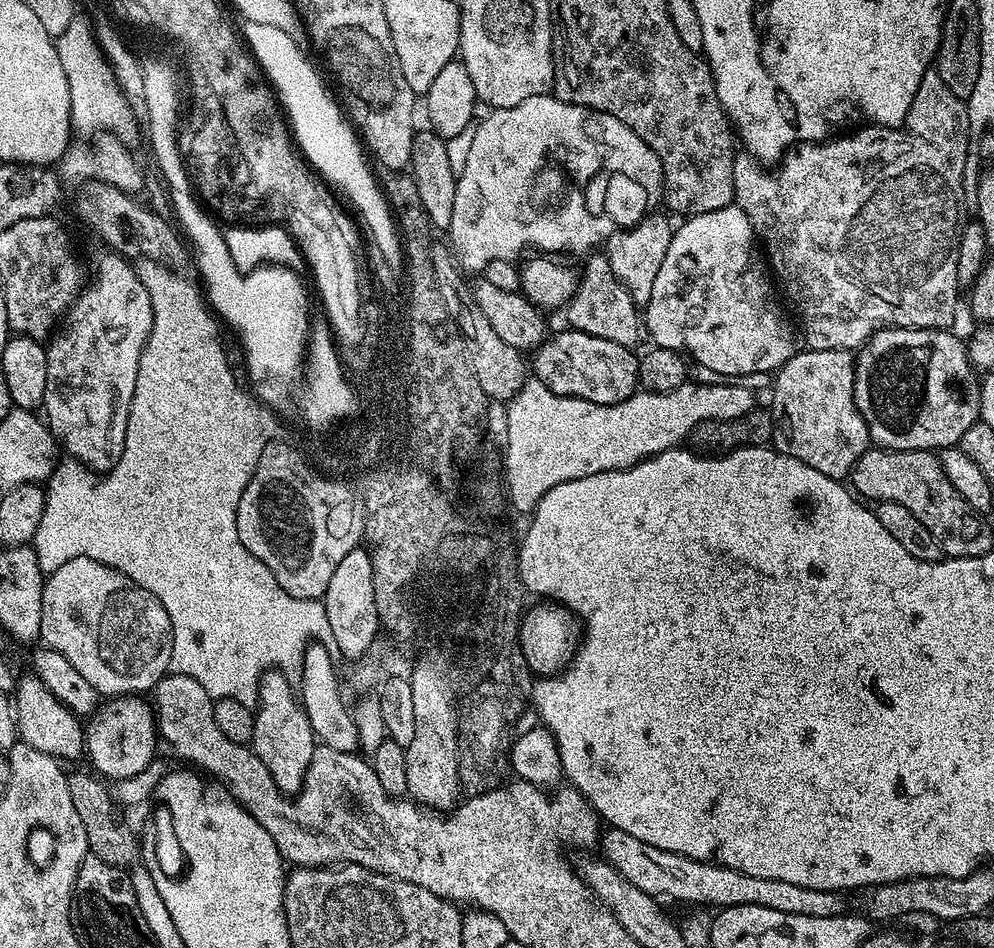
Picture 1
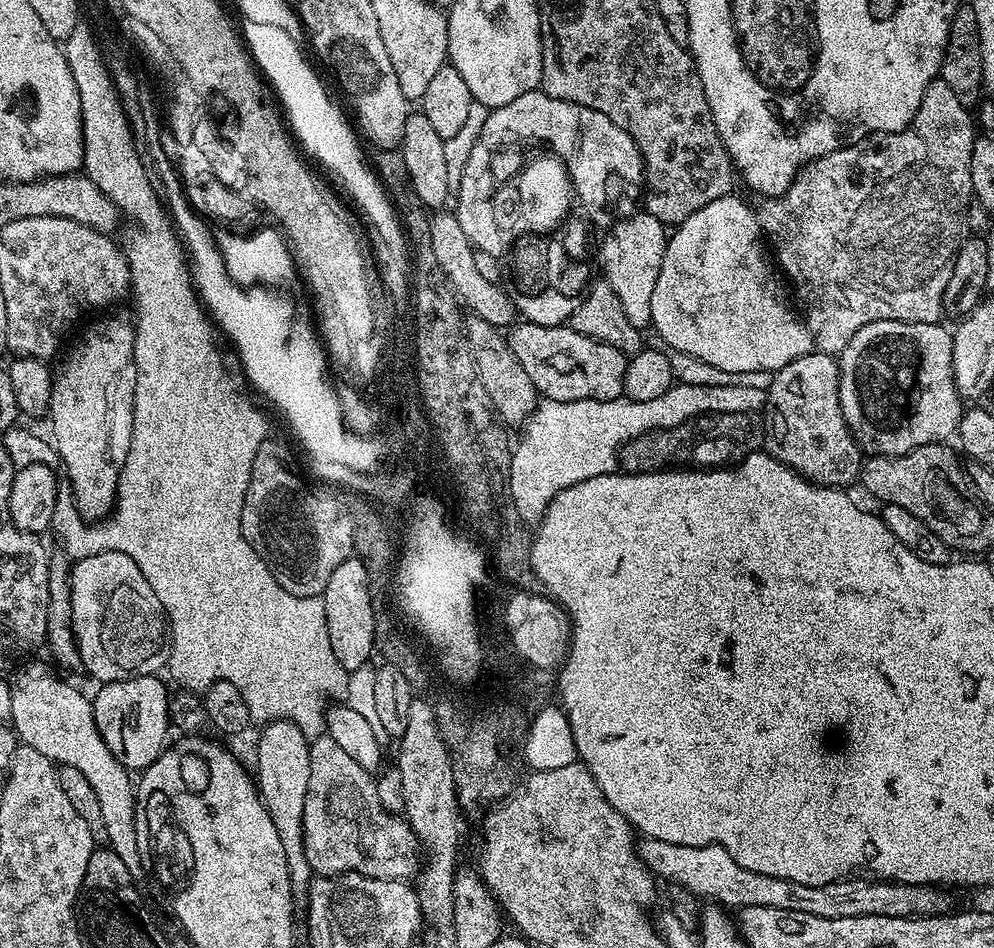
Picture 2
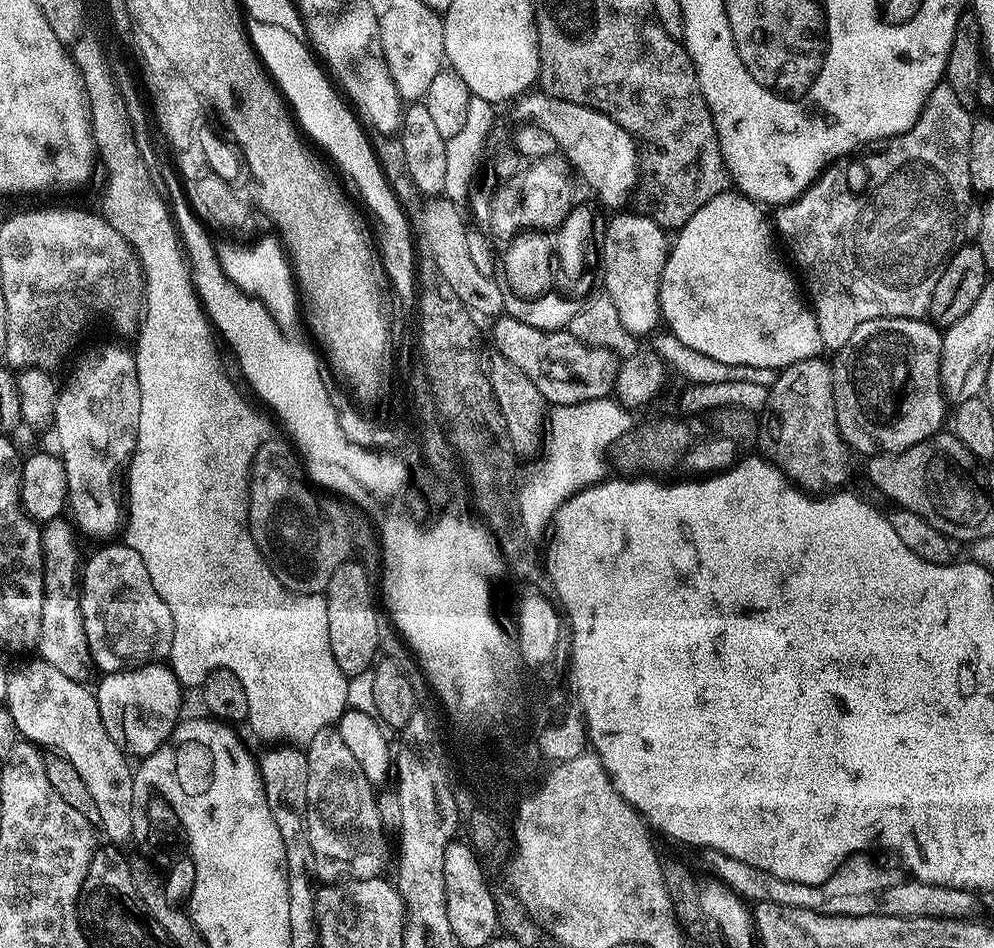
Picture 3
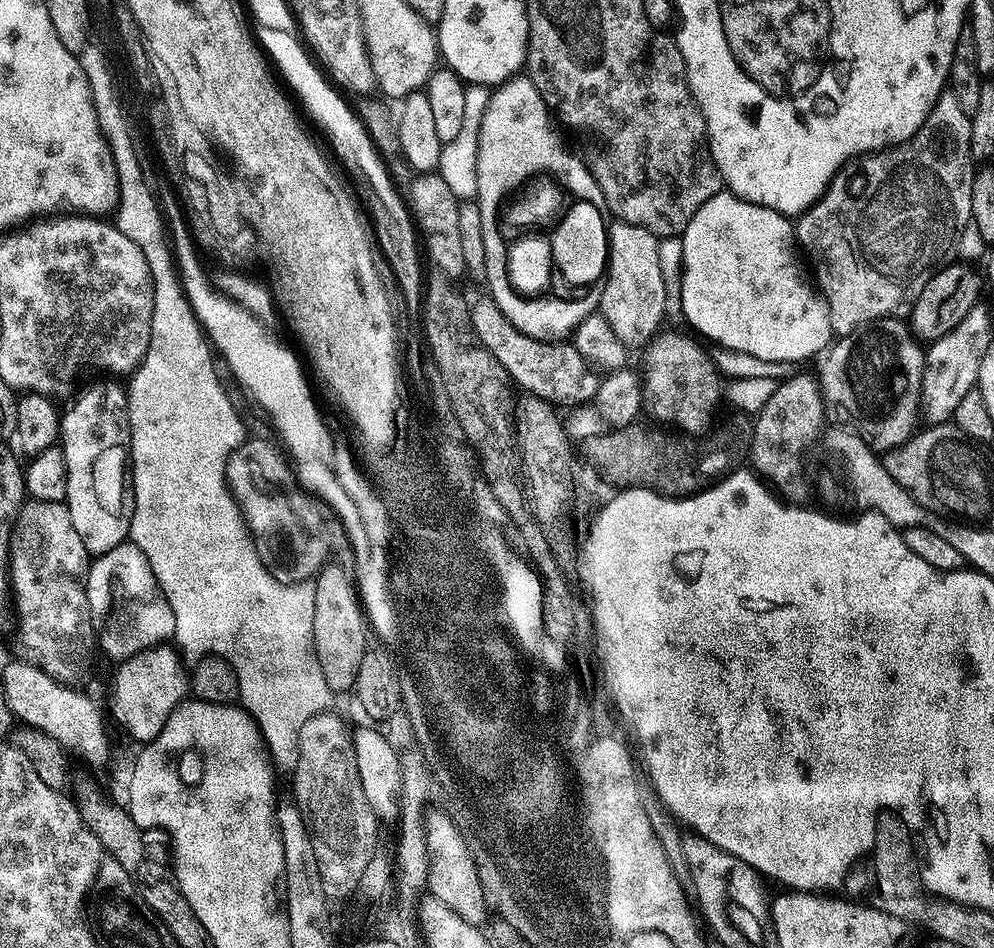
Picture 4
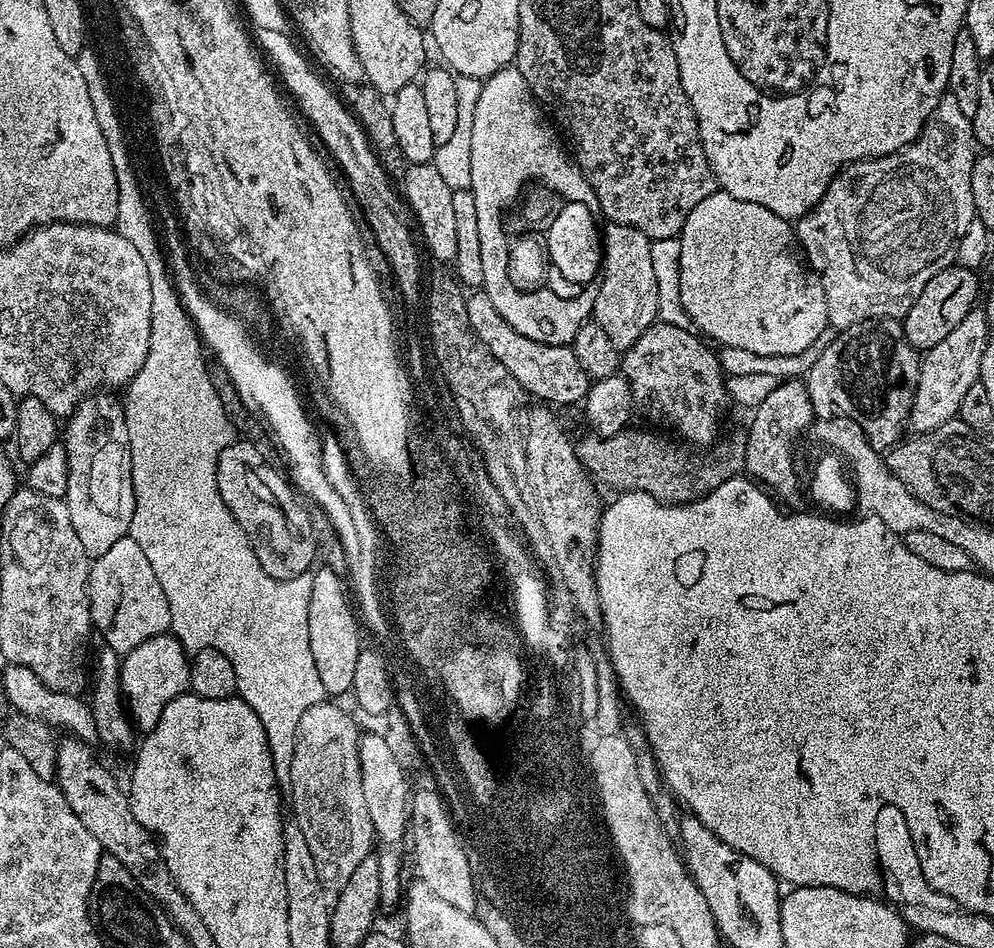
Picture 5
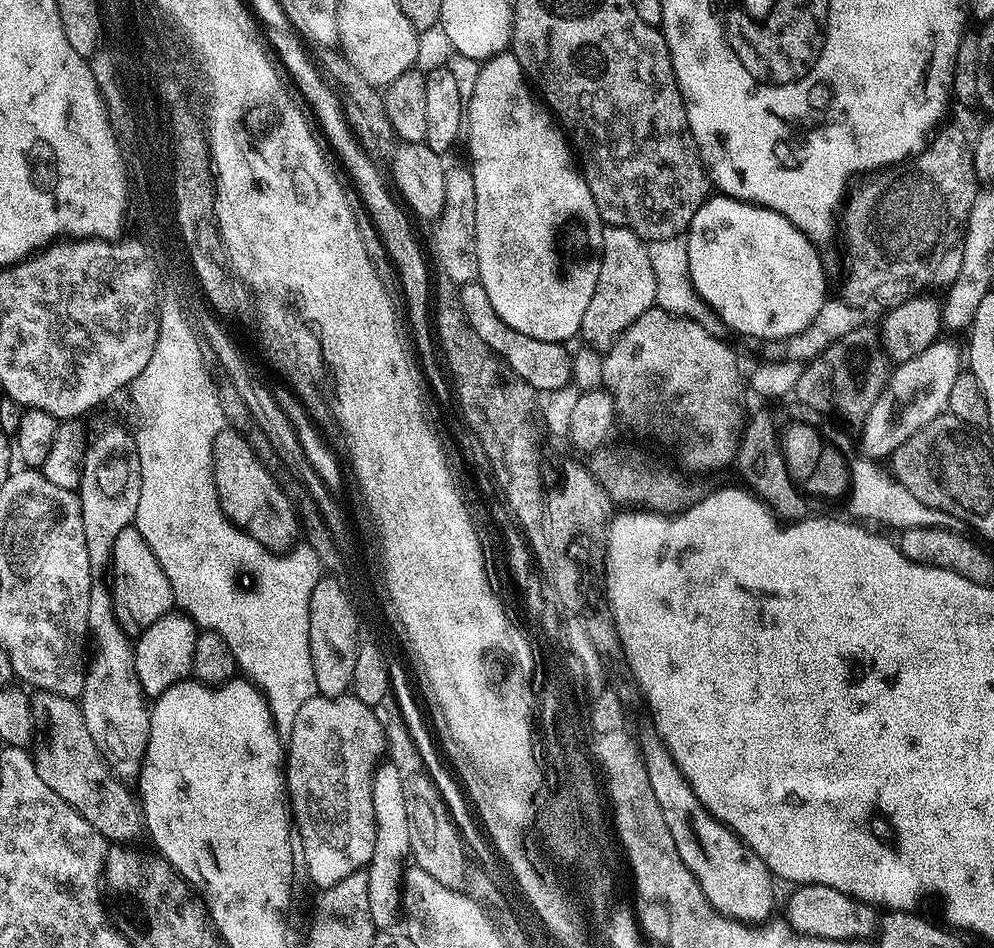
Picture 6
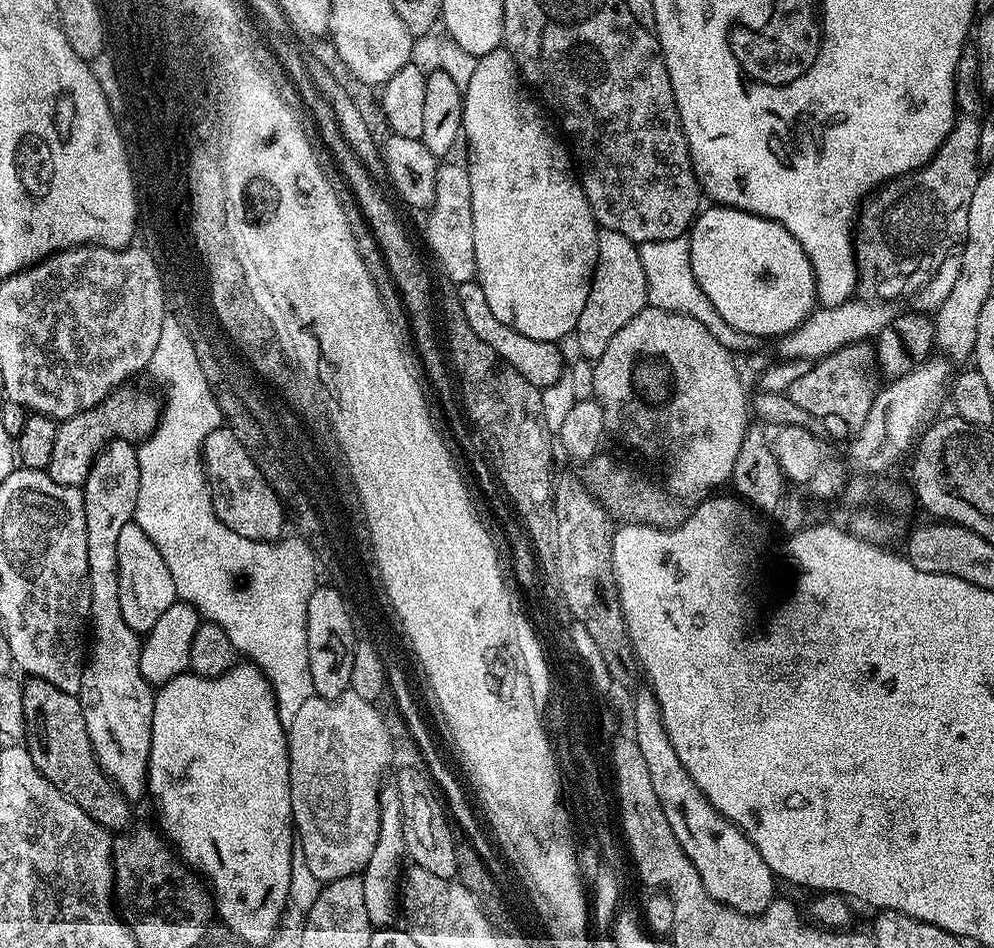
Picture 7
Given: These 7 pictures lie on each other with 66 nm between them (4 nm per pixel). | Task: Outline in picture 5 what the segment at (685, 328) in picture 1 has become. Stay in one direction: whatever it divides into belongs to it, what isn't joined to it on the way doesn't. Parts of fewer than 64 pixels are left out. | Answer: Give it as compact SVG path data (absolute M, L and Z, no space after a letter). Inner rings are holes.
M717 190L710 194L710 198L702 198L702 202L698 202L698 206L694 206L694 210L690 210L690 218L686 218L686 226L680 231L678 239L680 241L680 301L687 319L689 321L692 319L697 324L695 327L705 337L713 336L719 343L718 345L742 347L760 355L796 355L801 354L807 348L813 347L817 343L815 340L824 331L829 331L826 294L822 290L819 280L816 279L816 273L806 263L805 257L798 247L793 225L785 220L783 216L766 210L766 206L761 204L739 200L726 191Z

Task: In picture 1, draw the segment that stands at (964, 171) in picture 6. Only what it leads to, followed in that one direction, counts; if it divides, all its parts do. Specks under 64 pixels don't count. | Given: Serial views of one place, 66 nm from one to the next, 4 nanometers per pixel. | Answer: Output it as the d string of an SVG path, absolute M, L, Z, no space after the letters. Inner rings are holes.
M930 70L930 71L928 71L928 72L927 72L927 73L926 73L926 75L924 75L924 77L923 77L923 78L922 78L922 82L921 82L921 83L920 83L920 85L919 85L919 86L918 86L918 94L914 94L914 102L913 102L913 103L912 103L912 105L911 105L911 106L910 106L910 110L909 110L909 111L908 111L908 113L907 113L907 114L906 114L906 118L905 118L905 119L904 119L904 123L903 123L903 124L901 124L901 125L899 125L899 126L864 126L864 127L868 127L868 128L860 128L860 129L858 129L858 130L857 130L857 132L856 132L856 133L854 133L854 134L853 134L853 136L840 136L840 137L838 137L838 138L837 138L837 140L835 140L835 138L829 138L829 139L827 139L827 140L825 140L825 141L823 141L823 142L801 142L801 143L799 143L799 144L797 144L797 145L796 145L796 147L795 147L795 148L793 148L793 149L791 149L791 151L789 151L789 152L788 152L788 153L787 153L787 155L785 155L785 157L784 157L784 159L783 159L783 160L781 160L781 161L779 161L779 164L778 164L778 167L777 167L777 168L776 168L776 169L775 169L775 170L765 170L765 169L764 169L764 168L763 168L763 167L761 167L761 165L760 165L760 164L759 164L759 163L757 163L757 161L755 161L755 160L753 160L753 159L752 159L752 157L751 157L751 156L749 156L749 155L747 155L747 154L740 154L740 155L737 155L737 158L736 158L736 161L735 161L735 162L734 162L734 204L735 204L735 207L738 207L738 208L741 208L741 210L743 210L743 212L744 212L744 213L745 213L745 214L746 214L746 218L747 218L747 219L748 219L748 220L749 220L749 221L750 221L750 222L751 222L751 223L752 223L752 230L753 230L753 233L755 233L755 235L756 235L756 236L757 236L757 237L758 237L758 240L759 240L759 243L760 243L760 240L761 240L761 242L762 242L762 243L764 243L764 244L765 244L765 246L766 246L766 247L768 247L768 260L769 260L769 261L768 261L768 260L767 260L767 263L768 263L768 264L769 264L769 265L770 265L770 268L771 268L771 264L770 264L770 263L772 263L772 268L773 268L773 270L774 270L774 271L776 271L776 276L777 276L777 278L778 278L778 279L780 279L780 280L781 280L781 282L782 282L782 283L784 283L784 292L785 292L785 294L786 294L786 295L788 295L788 300L789 300L789 302L790 302L790 303L792 303L792 304L796 304L796 312L797 312L797 314L798 314L798 315L800 315L800 320L801 320L801 322L802 322L802 323L804 323L804 336L803 336L803 332L802 332L802 340L803 340L803 343L804 343L804 340L805 340L805 342L806 342L806 343L805 343L805 345L807 345L807 347L808 347L808 348L813 348L813 349L814 349L814 350L838 350L838 349L839 349L839 348L846 348L846 349L849 349L849 350L856 350L856 349L859 349L859 347L860 347L860 345L861 345L861 344L865 344L865 342L867 342L867 340L868 340L868 339L869 339L869 338L871 338L871 336L873 336L873 335L874 335L874 334L875 334L875 332L881 332L881 331L882 331L882 329L883 329L883 328L939 328L939 329L941 329L941 330L948 330L948 329L951 329L951 328L952 328L952 327L953 327L953 325L952 325L952 323L954 323L954 322L955 322L955 320L956 320L956 292L957 292L957 293L958 293L958 289L959 289L959 288L960 288L960 283L959 283L959 282L958 282L958 246L959 246L959 245L960 245L960 236L961 236L961 234L963 234L963 232L964 232L964 226L965 226L965 223L966 223L966 211L965 211L965 208L964 208L964 206L963 206L963 200L964 200L964 198L965 198L965 195L966 195L966 189L964 189L964 171L966 171L966 170L967 170L967 168L968 168L968 139L970 139L970 138L971 138L971 136L972 136L972 131L974 131L974 125L973 125L973 123L972 123L972 121L971 121L971 120L969 120L969 118L968 118L968 105L967 105L967 103L965 103L965 101L962 101L962 100L959 100L959 98L957 98L957 96L955 96L955 95L954 95L954 94L953 94L953 92L951 92L951 90L950 90L950 89L949 89L949 88L947 88L947 86L946 86L946 82L942 82L942 78L941 78L941 77L940 77L940 76L939 76L939 74L937 74L937 72L935 72L935 70Z

